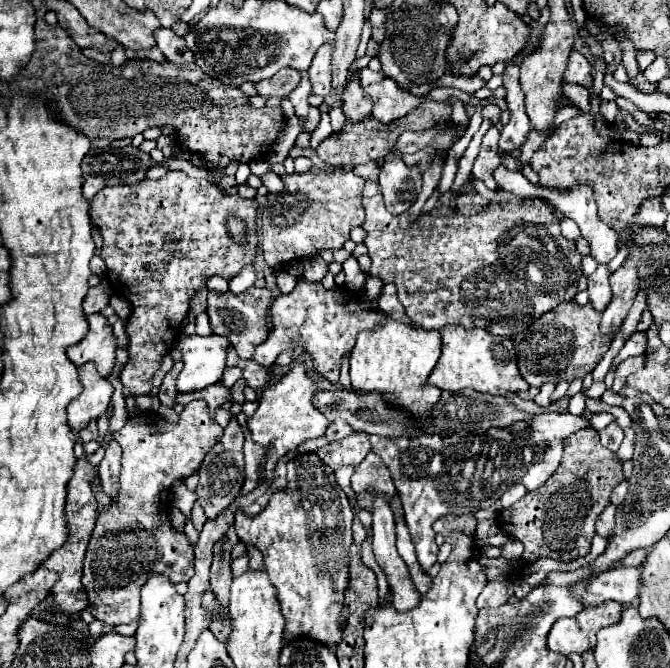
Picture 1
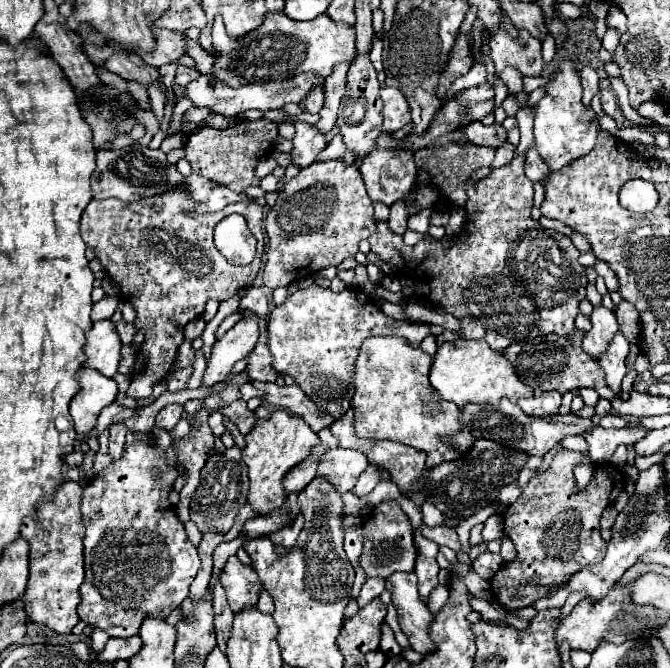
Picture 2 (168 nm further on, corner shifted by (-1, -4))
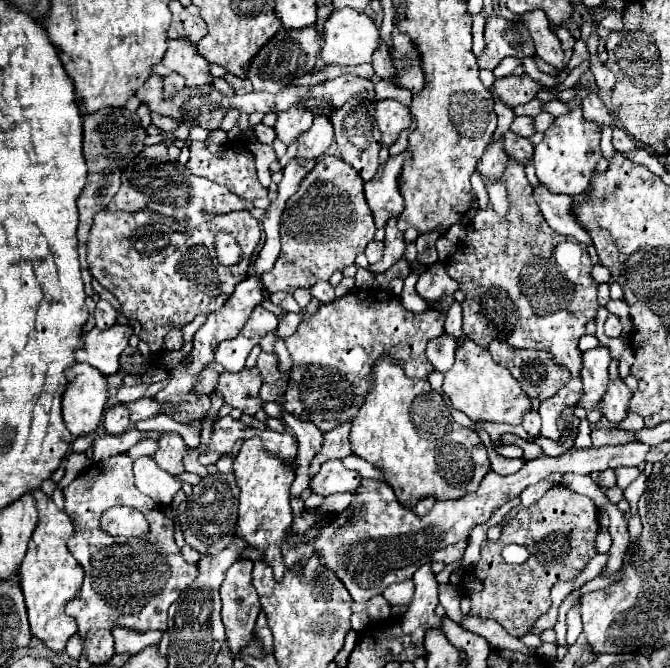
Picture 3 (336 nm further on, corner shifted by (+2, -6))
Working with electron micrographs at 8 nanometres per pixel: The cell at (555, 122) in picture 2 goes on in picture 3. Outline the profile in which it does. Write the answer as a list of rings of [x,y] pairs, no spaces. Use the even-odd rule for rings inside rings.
[[[571,110],[569,114],[555,118],[551,128],[545,132],[545,140],[535,146],[535,170],[539,182],[555,194],[569,196],[583,194],[591,182],[597,162],[601,160],[599,140],[601,140],[599,126],[587,122],[581,110]]]

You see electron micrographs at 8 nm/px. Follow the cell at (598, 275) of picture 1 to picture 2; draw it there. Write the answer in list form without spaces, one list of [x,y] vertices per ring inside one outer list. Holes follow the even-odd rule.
[[[600,304],[600,306],[594,306],[590,320],[592,320],[592,328],[586,332],[584,342],[582,342],[582,348],[584,348],[590,356],[598,358],[598,356],[606,350],[608,340],[610,340],[610,338],[614,336],[614,332],[618,330],[618,320],[616,320],[614,310],[606,308],[606,306],[602,306],[602,304]]]

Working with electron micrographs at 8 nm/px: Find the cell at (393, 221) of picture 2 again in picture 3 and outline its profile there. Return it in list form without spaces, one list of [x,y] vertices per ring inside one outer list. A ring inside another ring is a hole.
[[[391,218],[385,226],[385,250],[383,250],[383,258],[377,264],[371,264],[369,270],[373,274],[383,274],[387,272],[397,260],[403,258],[405,252],[405,242],[403,242],[403,234],[397,230],[397,220]]]

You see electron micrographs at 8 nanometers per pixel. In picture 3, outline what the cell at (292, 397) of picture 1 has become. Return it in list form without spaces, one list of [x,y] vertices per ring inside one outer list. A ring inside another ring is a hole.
[[[249,438],[243,442],[243,448],[237,460],[233,462],[233,474],[241,490],[235,536],[245,540],[249,546],[261,550],[263,552],[261,560],[265,560],[265,564],[273,568],[275,580],[283,580],[285,564],[279,554],[279,542],[283,540],[283,534],[291,528],[293,522],[293,514],[289,506],[289,486],[295,480],[295,468],[287,466],[283,460],[271,458],[261,448],[259,438]]]

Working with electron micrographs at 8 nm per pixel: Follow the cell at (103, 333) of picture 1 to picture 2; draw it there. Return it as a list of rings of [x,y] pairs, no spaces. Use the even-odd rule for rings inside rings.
[[[100,320],[94,322],[92,330],[86,334],[84,364],[104,376],[114,376],[120,364],[120,336],[114,328],[112,320]]]

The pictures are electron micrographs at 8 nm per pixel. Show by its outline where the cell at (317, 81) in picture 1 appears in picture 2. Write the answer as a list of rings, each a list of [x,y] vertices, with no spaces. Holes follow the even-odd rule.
[[[314,86],[312,90],[310,90],[310,94],[306,96],[306,100],[302,102],[302,106],[308,110],[308,112],[314,112],[314,114],[318,114],[320,110],[322,110],[322,106],[324,106],[324,86]]]

